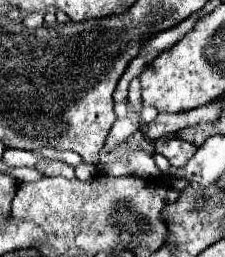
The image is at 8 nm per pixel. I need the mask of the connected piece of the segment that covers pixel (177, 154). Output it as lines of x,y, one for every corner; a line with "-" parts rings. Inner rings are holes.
169,137
169,139
155,143
155,153
161,153
163,157
167,157
167,161
173,167
185,167
189,157
193,157
195,151
197,147
193,143
177,139
177,137

